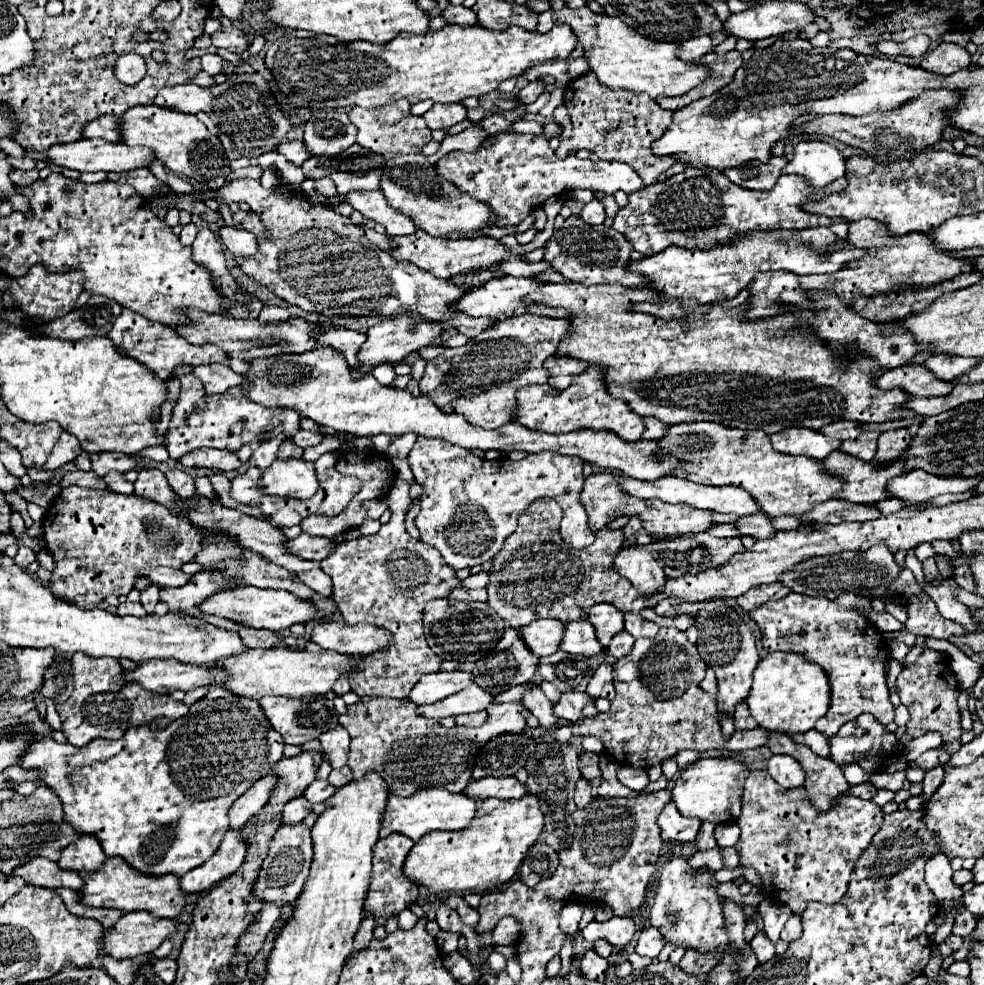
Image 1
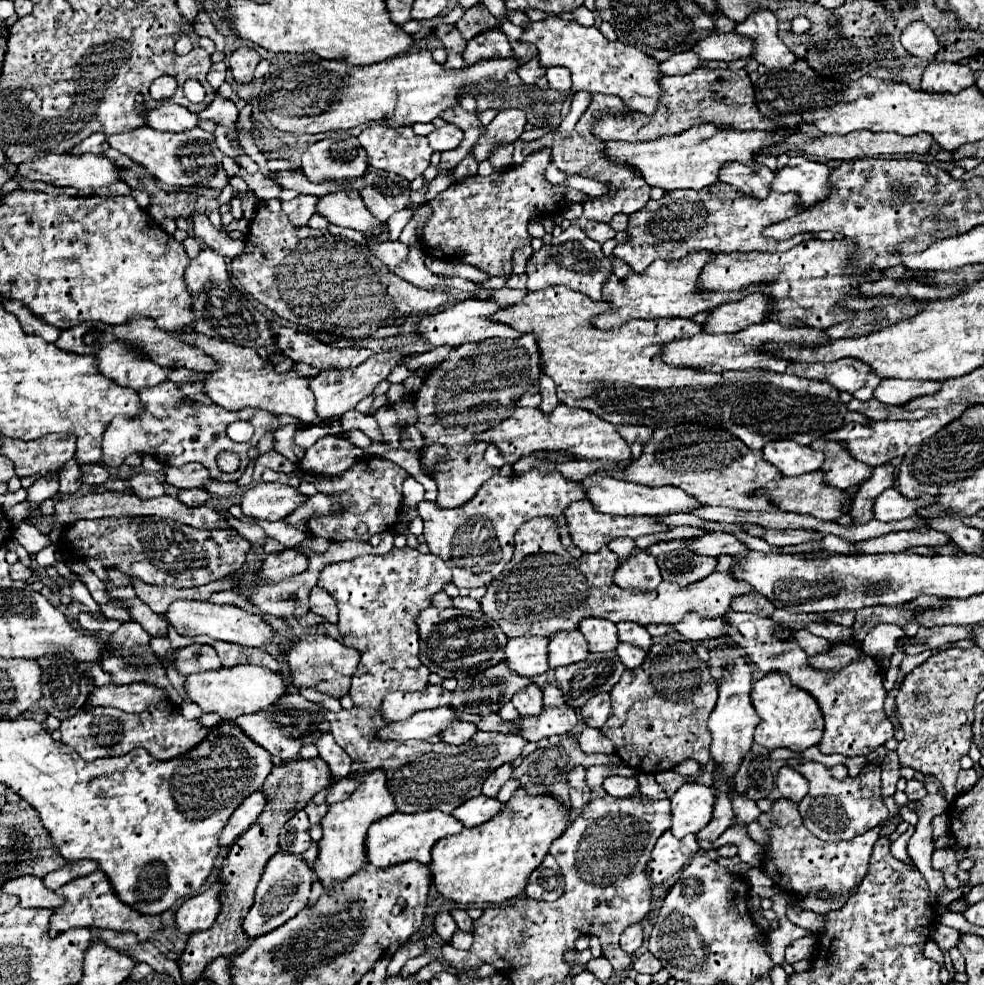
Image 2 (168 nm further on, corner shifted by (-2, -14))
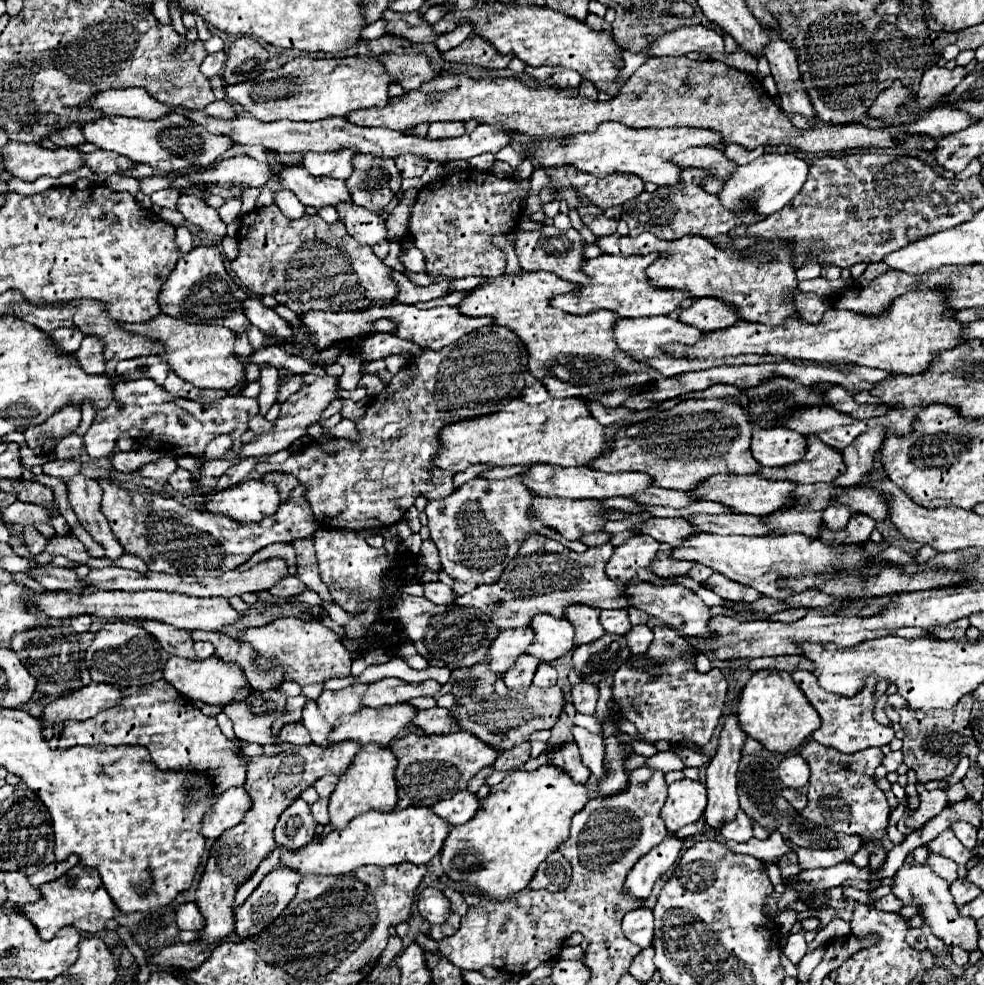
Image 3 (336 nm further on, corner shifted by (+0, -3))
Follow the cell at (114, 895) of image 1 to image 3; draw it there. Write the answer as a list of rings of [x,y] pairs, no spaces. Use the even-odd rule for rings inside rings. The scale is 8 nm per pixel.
[[[79,864],[71,868],[67,874],[63,874],[59,880],[43,884],[39,892],[41,892],[41,898],[35,904],[19,906],[19,912],[23,912],[31,920],[31,924],[35,924],[41,940],[51,940],[65,926],[73,926],[89,936],[95,936],[97,932],[105,932],[105,922],[121,914],[115,908],[107,890],[103,888],[99,874],[95,870],[81,868]]]

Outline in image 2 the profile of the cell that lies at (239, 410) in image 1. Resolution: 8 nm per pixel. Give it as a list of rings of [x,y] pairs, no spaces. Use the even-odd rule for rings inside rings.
[[[171,381],[159,383],[157,387],[149,387],[149,391],[139,391],[139,397],[141,397],[141,403],[145,407],[141,417],[125,419],[123,415],[119,415],[117,419],[113,419],[113,423],[109,423],[109,427],[103,435],[103,463],[109,465],[109,467],[119,467],[125,461],[125,457],[131,455],[131,453],[139,453],[139,455],[151,453],[163,465],[181,467],[189,461],[199,461],[205,467],[209,467],[209,473],[213,475],[213,479],[217,479],[217,481],[237,481],[247,467],[247,451],[251,447],[255,447],[261,437],[265,437],[267,433],[273,433],[281,425],[279,417],[273,415],[273,413],[267,413],[267,411],[249,411],[249,409],[227,411],[223,407],[217,407],[215,403],[203,405],[203,403],[191,401]],[[233,421],[249,421],[255,427],[255,433],[253,433],[251,441],[235,443],[235,441],[229,439],[227,427]],[[221,451],[235,451],[239,455],[241,463],[239,463],[237,471],[223,473],[217,467],[217,455]]]

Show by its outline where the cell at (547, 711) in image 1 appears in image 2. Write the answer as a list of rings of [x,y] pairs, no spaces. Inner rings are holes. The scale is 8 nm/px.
[[[529,685],[529,687],[525,687],[513,695],[513,705],[519,711],[519,715],[523,715],[523,717],[539,715],[545,707],[543,705],[543,693],[537,685]]]

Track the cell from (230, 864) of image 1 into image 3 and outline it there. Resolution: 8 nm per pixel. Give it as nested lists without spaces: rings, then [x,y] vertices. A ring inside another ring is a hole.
[[[195,902],[179,906],[179,910],[177,910],[177,926],[179,926],[179,930],[203,930],[205,928],[205,918],[201,916]]]

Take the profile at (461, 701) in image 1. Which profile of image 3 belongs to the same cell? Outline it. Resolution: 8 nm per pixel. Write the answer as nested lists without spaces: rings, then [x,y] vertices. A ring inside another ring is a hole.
[[[395,704],[383,708],[359,708],[353,714],[345,714],[335,720],[327,740],[331,744],[343,740],[355,740],[365,744],[389,744],[403,728],[411,724],[415,708],[409,704]]]

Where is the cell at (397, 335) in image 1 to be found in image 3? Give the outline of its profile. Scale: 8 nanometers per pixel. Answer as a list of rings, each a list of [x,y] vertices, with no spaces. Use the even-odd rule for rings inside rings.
[[[313,374],[303,376],[303,388],[297,394],[293,394],[287,402],[281,404],[281,412],[279,412],[279,418],[273,422],[273,428],[269,432],[265,432],[265,434],[257,434],[251,442],[243,444],[243,448],[239,452],[239,458],[241,460],[243,458],[249,458],[249,456],[261,458],[261,456],[269,456],[269,454],[275,454],[279,450],[289,448],[295,440],[299,440],[299,438],[303,438],[307,434],[305,430],[307,430],[307,426],[311,422],[317,422],[319,420],[319,416],[325,410],[325,406],[331,400],[337,398],[337,390],[339,390],[337,378],[331,378],[331,376],[319,378],[319,376],[313,376]]]

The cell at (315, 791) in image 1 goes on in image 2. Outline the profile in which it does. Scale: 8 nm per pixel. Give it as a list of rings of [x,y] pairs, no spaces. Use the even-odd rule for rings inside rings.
[[[307,803],[307,807],[305,807],[305,813],[309,815],[309,821],[311,823],[319,823],[321,821],[321,817],[327,813],[327,803],[321,803],[321,805],[317,805],[317,803]]]

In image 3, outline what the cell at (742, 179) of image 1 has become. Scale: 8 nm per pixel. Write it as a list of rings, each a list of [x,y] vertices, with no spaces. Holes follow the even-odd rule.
[[[687,148],[683,152],[677,152],[671,156],[671,162],[677,164],[679,168],[701,168],[707,170],[709,174],[701,178],[701,186],[709,194],[717,194],[723,180],[733,172],[735,162],[731,162],[721,150],[717,148]]]

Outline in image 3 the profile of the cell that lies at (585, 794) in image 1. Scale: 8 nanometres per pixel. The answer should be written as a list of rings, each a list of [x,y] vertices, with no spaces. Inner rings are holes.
[[[565,742],[563,746],[555,748],[549,756],[549,762],[563,768],[565,772],[569,772],[569,776],[575,780],[575,782],[581,782],[585,784],[587,778],[589,778],[589,768],[583,766],[581,762],[581,756],[579,756],[579,748],[575,742]]]

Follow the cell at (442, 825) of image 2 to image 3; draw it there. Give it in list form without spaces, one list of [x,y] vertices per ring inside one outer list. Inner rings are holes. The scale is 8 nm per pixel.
[[[407,808],[399,812],[363,812],[355,820],[351,820],[341,830],[331,830],[321,842],[311,840],[305,848],[299,850],[281,850],[279,866],[295,870],[301,876],[319,876],[319,874],[347,874],[355,868],[375,864],[375,866],[391,866],[401,862],[411,864],[427,864],[443,846],[449,824],[443,818],[435,816],[431,808]]]

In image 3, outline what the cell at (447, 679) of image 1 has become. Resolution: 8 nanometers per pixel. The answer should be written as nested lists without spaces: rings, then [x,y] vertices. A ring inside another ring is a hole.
[[[383,678],[379,682],[369,684],[367,692],[363,694],[363,706],[381,708],[391,704],[401,704],[417,696],[435,696],[441,684],[435,680],[425,680],[421,684],[409,684],[399,678]]]

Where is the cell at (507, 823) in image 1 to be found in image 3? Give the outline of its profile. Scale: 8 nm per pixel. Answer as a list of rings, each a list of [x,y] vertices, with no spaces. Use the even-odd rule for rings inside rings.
[[[543,764],[533,772],[511,772],[503,778],[501,784],[493,788],[495,790],[483,798],[479,812],[467,824],[451,828],[441,848],[441,864],[451,880],[467,882],[469,886],[475,886],[493,898],[507,898],[527,888],[539,864],[547,860],[547,856],[569,838],[571,818],[575,812],[585,808],[589,796],[585,784],[575,784],[567,772],[559,770],[553,764]]]

